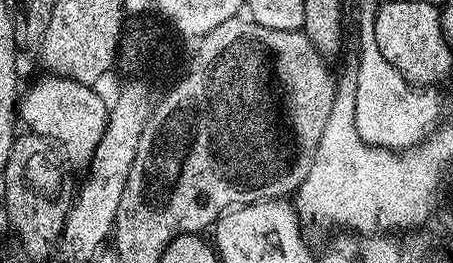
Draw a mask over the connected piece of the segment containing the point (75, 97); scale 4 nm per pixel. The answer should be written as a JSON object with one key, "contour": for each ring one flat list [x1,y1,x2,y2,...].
{"contour":[[49,74,48,79,40,79,28,92,23,92,18,103,18,115,29,132,34,135,41,135,42,138,56,143,64,150,64,155,80,169,87,168,94,157,94,151,98,149,98,143,102,141,102,135,108,124,109,104,104,103,102,96,96,92,95,86,87,83,80,83,77,79,63,79,61,75]]}

